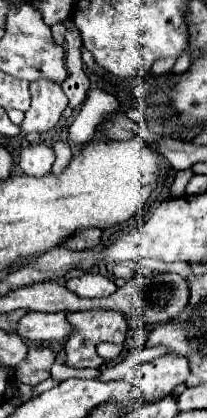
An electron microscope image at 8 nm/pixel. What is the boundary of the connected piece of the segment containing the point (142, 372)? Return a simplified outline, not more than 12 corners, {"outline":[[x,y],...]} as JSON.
{"outline":[[176,352],[138,364],[130,378],[150,402],[172,394],[190,374]]}

